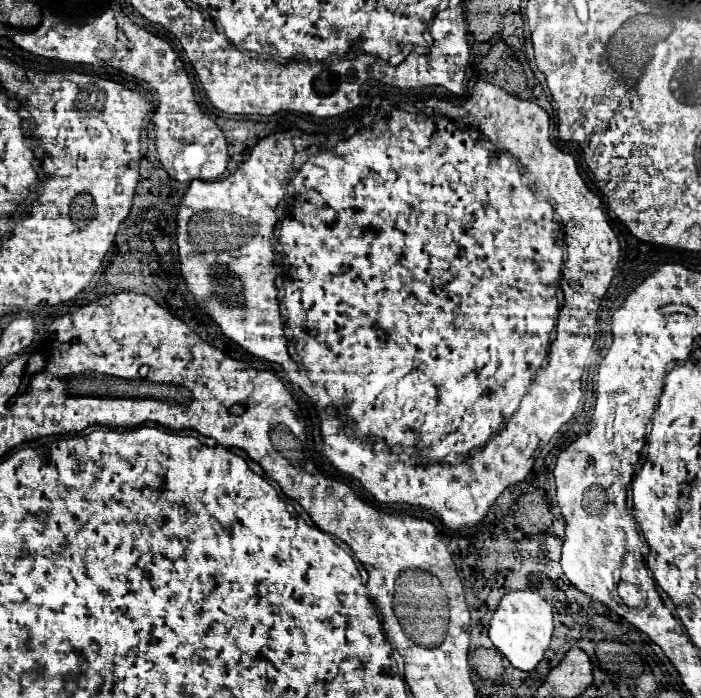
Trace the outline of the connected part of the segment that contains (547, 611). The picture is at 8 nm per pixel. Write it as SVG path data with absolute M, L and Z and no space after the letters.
M510 592L500 600L498 610L492 614L490 640L512 662L514 668L530 672L544 658L554 630L552 608L536 592Z

